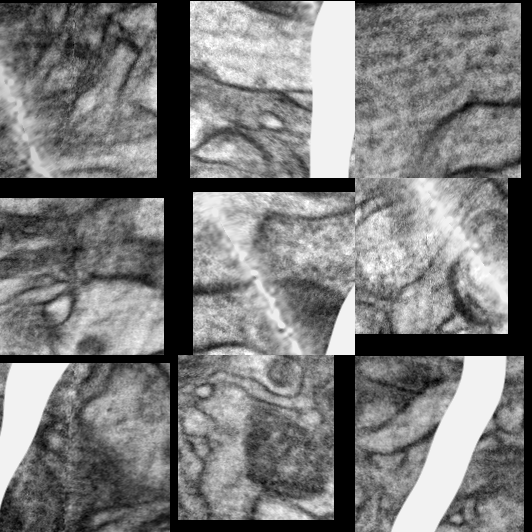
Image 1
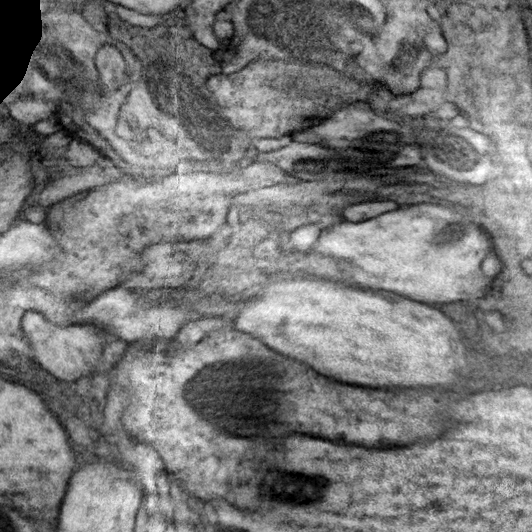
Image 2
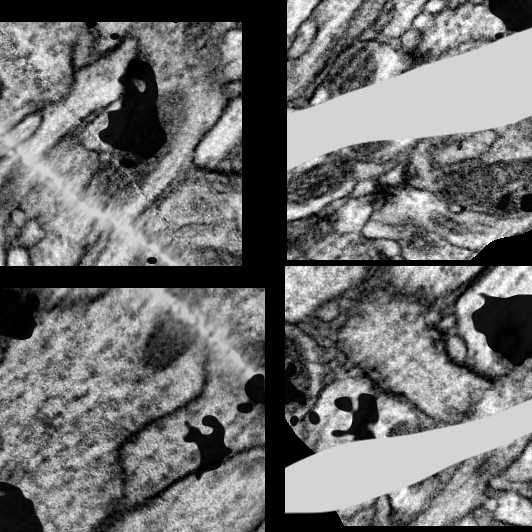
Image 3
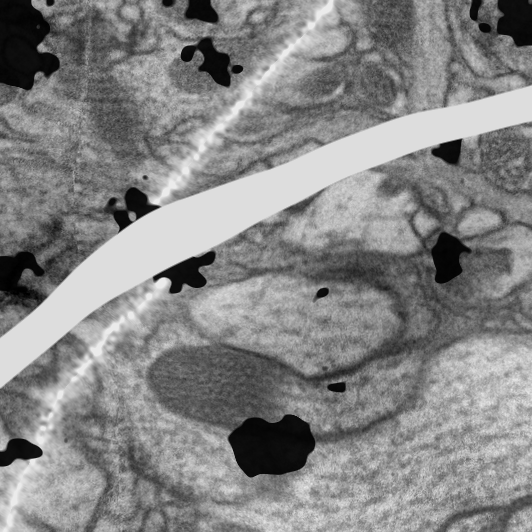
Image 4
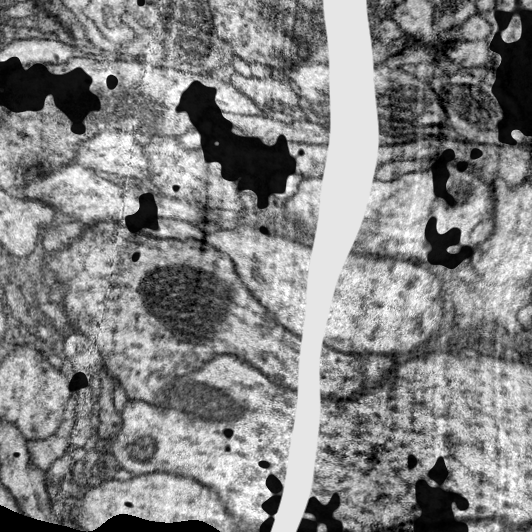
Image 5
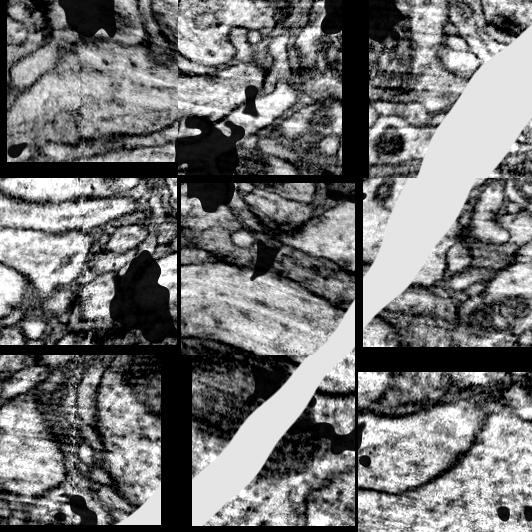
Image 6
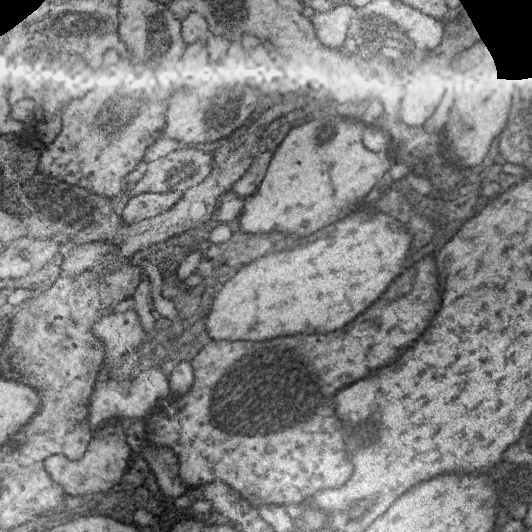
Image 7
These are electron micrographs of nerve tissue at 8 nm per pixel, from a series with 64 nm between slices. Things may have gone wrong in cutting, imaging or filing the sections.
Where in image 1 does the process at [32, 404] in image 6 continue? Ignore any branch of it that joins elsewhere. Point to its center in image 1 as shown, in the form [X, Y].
[135, 414]

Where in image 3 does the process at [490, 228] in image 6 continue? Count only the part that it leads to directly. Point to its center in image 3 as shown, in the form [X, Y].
[520, 511]

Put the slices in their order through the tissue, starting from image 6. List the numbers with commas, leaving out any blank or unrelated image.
6, 1, 4, 7, 2, 5, 3

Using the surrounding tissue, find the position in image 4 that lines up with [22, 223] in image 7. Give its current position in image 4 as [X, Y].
[68, 99]

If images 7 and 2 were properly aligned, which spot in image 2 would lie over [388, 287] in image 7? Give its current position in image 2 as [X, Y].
[413, 385]

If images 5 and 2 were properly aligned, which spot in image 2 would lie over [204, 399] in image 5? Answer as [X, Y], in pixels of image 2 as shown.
[281, 484]

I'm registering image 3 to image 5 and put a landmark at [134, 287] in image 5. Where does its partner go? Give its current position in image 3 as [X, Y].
[1, 70]

